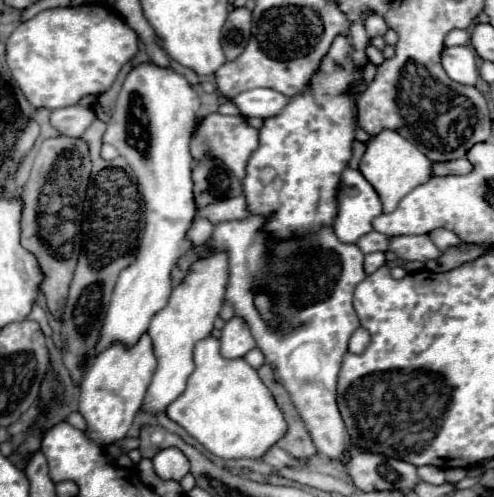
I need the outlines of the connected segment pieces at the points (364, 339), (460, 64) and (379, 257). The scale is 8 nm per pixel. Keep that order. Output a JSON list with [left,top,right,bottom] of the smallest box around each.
[[348,327,370,355],[442,47,478,85],[364,253,386,275]]

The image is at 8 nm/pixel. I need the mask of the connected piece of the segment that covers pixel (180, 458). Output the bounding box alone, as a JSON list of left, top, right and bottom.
[152,447,190,481]

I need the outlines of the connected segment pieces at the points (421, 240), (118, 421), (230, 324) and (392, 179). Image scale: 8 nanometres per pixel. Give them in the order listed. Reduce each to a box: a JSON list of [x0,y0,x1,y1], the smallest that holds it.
[[388,235,442,261],[80,333,158,445],[220,315,256,359],[360,129,432,213]]

